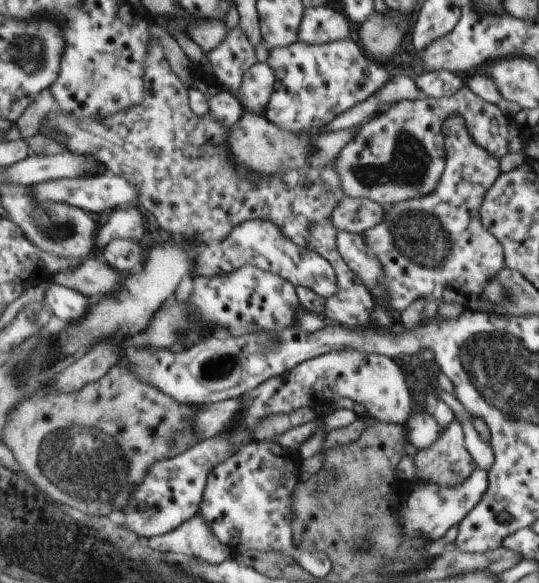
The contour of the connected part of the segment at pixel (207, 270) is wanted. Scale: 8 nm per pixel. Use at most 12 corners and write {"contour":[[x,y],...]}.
{"contour":[[251,219],[199,246],[193,274],[243,265],[324,299],[337,290],[327,259],[275,223]]}

